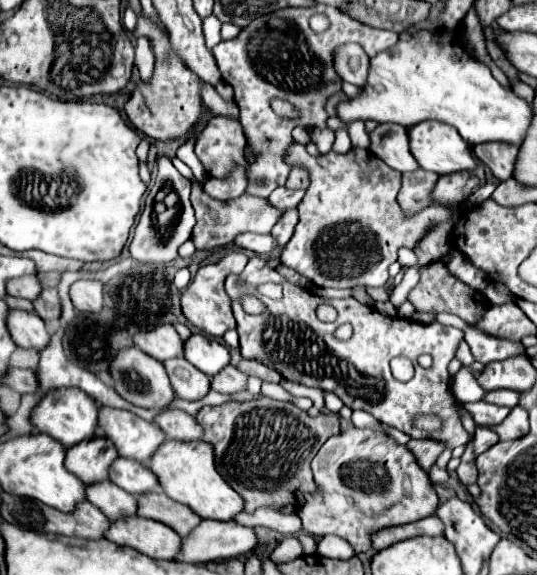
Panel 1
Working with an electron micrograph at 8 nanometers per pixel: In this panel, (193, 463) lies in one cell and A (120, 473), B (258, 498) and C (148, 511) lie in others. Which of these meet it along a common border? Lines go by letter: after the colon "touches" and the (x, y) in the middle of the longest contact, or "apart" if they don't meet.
A: touches (156, 477)
B: touches (222, 476)
C: touches (182, 504)

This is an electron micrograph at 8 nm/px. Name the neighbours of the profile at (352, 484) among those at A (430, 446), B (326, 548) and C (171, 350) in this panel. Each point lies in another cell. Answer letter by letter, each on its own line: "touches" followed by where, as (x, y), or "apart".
A: touches (416, 459)
B: touches (340, 538)
C: apart

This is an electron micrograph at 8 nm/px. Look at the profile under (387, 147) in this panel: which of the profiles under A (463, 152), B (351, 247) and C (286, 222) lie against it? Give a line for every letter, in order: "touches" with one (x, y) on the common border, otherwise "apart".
A: touches (409, 149)
B: touches (384, 161)
C: apart

